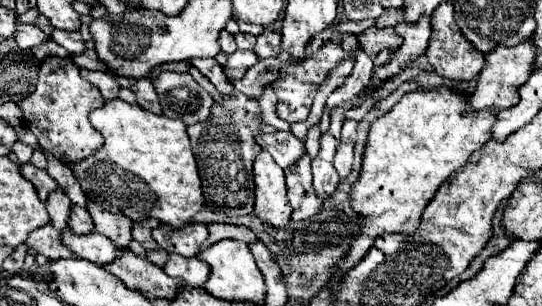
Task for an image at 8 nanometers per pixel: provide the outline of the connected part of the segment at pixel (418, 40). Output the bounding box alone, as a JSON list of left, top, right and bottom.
[376,17,430,81]

